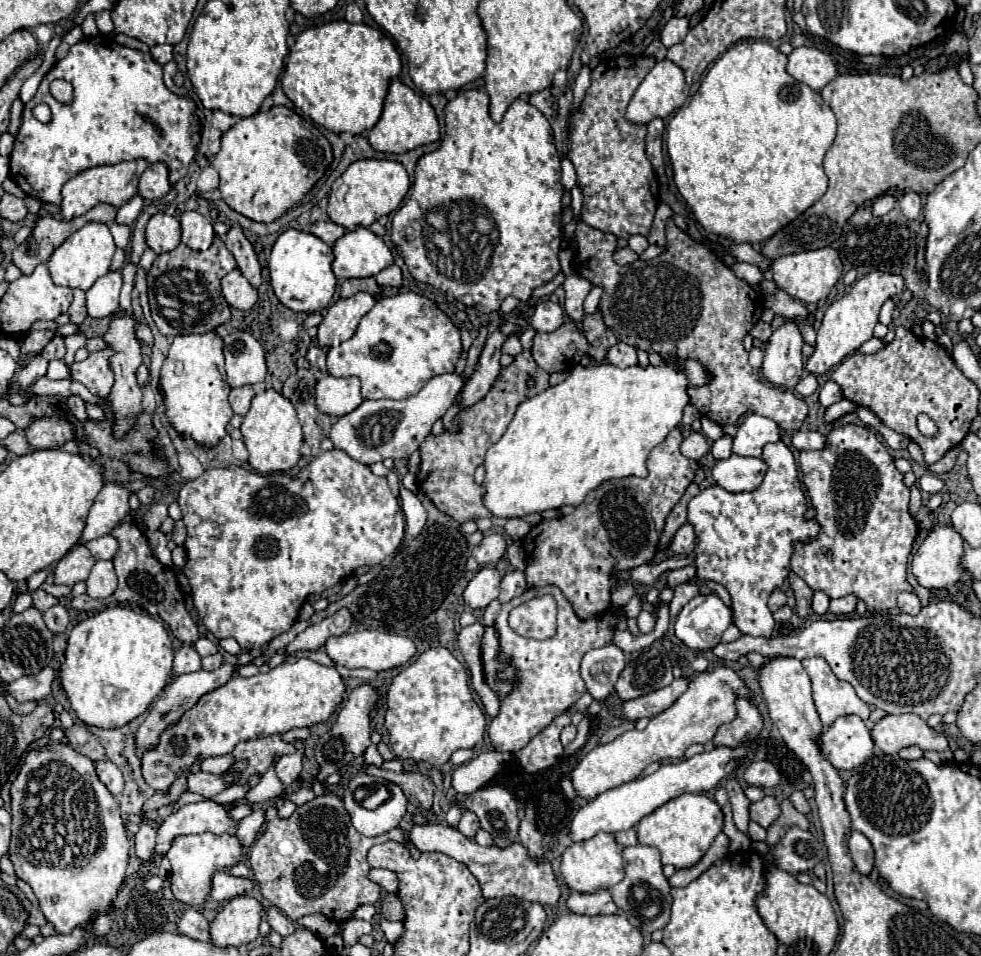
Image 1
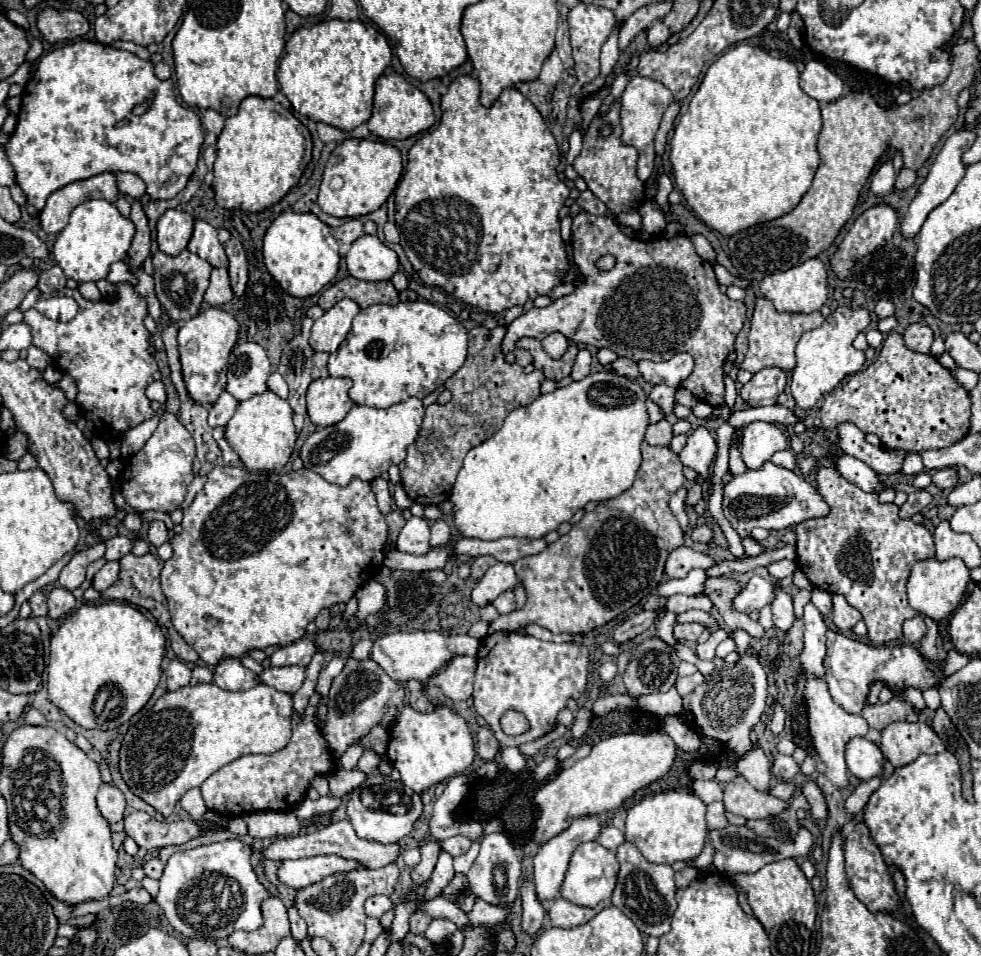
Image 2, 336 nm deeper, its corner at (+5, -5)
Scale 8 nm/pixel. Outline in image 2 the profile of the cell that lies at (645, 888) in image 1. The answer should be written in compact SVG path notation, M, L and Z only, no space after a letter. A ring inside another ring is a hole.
M624 842L618 846L618 862L620 862L620 874L618 884L612 894L612 904L620 908L644 936L662 936L670 930L672 914L676 910L676 886L674 886L674 870L670 864L652 864L648 862L640 850Z

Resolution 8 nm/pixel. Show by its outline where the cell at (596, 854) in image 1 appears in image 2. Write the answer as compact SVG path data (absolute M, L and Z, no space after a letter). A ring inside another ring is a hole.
M584 842L580 844L570 860L564 884L560 888L560 894L578 906L588 906L588 908L596 908L600 902L610 900L612 890L616 886L616 874L618 874L618 860L616 854L610 852L608 848L600 846L598 842Z

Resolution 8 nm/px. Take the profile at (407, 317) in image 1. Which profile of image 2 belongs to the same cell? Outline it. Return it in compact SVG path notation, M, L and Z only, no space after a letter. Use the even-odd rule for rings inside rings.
M416 300L416 302L400 302L398 306L374 304L358 312L346 340L340 344L336 354L330 354L328 372L330 376L346 376L354 382L354 386L350 388L350 398L354 404L388 408L412 396L426 398L430 392L440 388L464 364L466 350L468 350L468 340L462 323L432 302Z

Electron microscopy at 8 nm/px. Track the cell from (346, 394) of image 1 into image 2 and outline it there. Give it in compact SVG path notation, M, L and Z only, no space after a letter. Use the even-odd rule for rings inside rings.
M320 378L308 386L306 402L308 416L316 426L332 426L338 424L354 406L348 398L348 390L352 388L350 378Z

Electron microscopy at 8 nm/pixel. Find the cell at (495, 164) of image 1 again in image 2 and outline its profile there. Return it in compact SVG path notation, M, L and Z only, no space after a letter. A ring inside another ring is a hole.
M458 76L452 80L452 84L448 86L448 92L442 96L442 118L436 130L432 130L430 134L422 136L408 152L408 166L406 172L402 176L402 180L398 182L398 190L396 190L396 228L400 232L400 244L408 256L408 260L412 262L414 270L418 272L420 280L428 286L438 286L444 292L452 294L454 298L462 300L464 304L476 306L484 312L504 312L512 306L524 306L528 300L534 300L536 296L550 296L552 288L558 286L562 282L562 276L568 272L570 262L568 262L568 254L566 254L566 244L560 236L560 218L558 212L564 206L566 198L570 196L568 186L558 178L556 166L560 164L560 150L558 144L552 136L552 132L548 130L548 126L544 124L540 112L534 108L534 104L522 96L514 86L506 88L498 100L490 106L484 108L480 104L480 94L478 94L478 80L472 76Z

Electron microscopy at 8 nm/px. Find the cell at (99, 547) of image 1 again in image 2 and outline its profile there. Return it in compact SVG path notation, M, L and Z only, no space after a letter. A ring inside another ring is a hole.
M118 534L118 536L114 536L114 538L110 538L106 542L106 554L104 554L104 558L106 560L120 560L122 556L126 556L130 552L132 552L132 540L128 536Z

